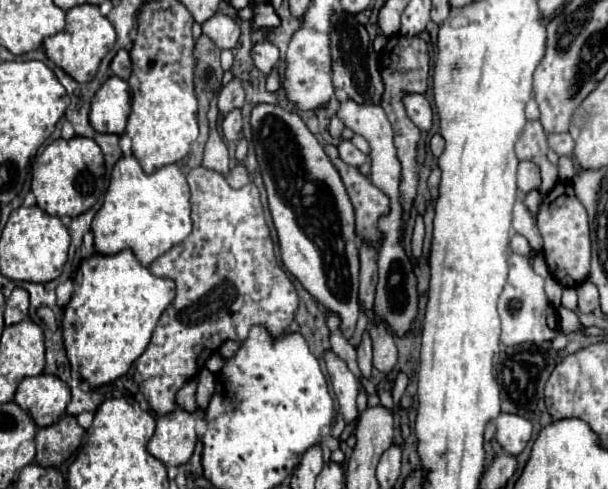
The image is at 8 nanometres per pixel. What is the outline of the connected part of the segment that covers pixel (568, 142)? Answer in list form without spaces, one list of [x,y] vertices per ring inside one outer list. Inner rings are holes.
[[[561,133],[561,135],[549,135],[549,147],[557,153],[557,155],[567,155],[573,159],[573,147],[575,147],[575,141],[569,133]]]

